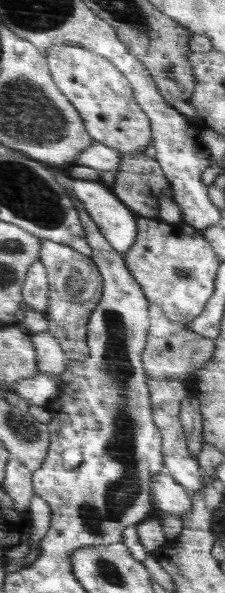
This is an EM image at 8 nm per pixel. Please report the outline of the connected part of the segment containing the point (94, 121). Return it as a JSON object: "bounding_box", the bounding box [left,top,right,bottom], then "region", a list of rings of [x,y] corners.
{"bounding_box":[41,45,153,154],"region":[[[80,45],[52,46],[41,52],[49,63],[50,73],[59,90],[71,98],[75,106],[79,106],[78,114],[87,118],[86,130],[94,141],[125,154],[152,151],[153,129],[150,127],[150,117],[138,105],[129,79],[110,59]]]}

